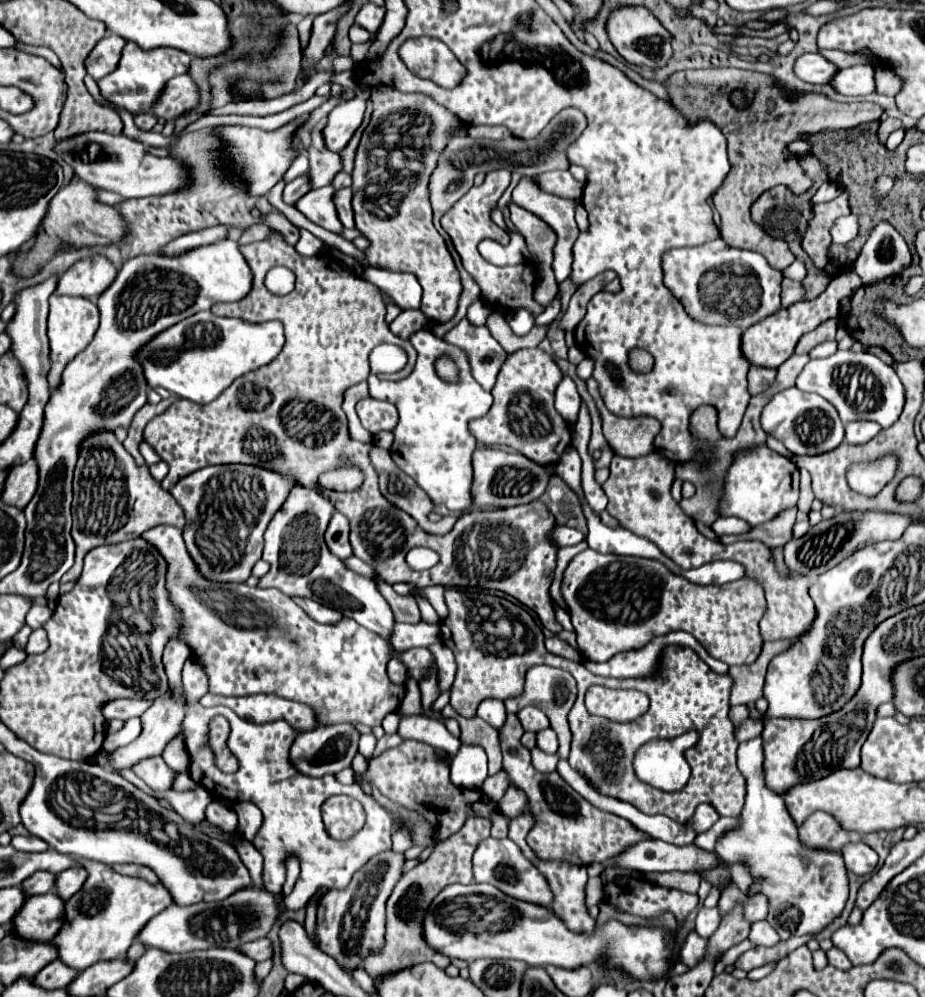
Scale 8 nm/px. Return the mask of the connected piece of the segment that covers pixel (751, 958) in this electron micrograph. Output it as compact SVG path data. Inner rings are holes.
M793 937L789 941L779 941L775 947L755 947L747 953L743 953L737 961L735 967L743 969L743 971L751 971L755 967L761 967L769 961L779 961L783 959L783 955L789 955L793 949L797 949L799 945L805 945L811 937Z

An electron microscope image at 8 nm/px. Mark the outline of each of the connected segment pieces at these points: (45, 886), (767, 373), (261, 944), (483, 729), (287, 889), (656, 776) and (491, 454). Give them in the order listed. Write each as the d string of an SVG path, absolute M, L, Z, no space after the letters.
M37 871L29 879L25 879L21 883L21 887L23 887L23 891L27 895L43 895L43 893L49 893L55 887L55 875L47 873L47 871Z
M753 365L753 367L749 369L747 379L749 379L749 393L751 393L751 395L757 395L757 393L765 391L765 389L773 383L773 379L775 379L775 369Z
M257 939L257 941L245 943L243 947L239 947L239 951L243 951L245 955L249 955L255 961L265 961L265 959L271 959L273 945L269 939Z
M447 704L441 711L443 718L456 718L455 721L461 727L461 741L467 745L479 745L485 749L488 758L488 775L494 775L503 768L501 749L499 749L499 739L497 731L489 727L489 723L481 725L479 717L465 719Z
M291 855L287 857L285 866L287 871L285 885L283 885L283 895L289 895L289 893L291 893L291 889L293 889L293 885L297 883L297 879L300 874L300 863L297 857Z
M692 730L673 739L646 743L637 751L633 761L637 777L661 791L681 791L691 775L684 753L698 740L698 733Z
M475 451L473 455L473 487L471 501L473 507L513 507L531 503L541 497L549 483L549 473L529 461L527 457L507 455L503 451Z

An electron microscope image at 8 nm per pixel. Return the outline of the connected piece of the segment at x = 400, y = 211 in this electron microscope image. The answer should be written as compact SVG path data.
M375 87L371 99L373 143L371 149L357 153L351 173L355 191L354 220L357 229L371 241L365 255L375 267L413 273L423 287L421 311L435 323L447 323L457 313L463 285L443 237L433 227L427 185L443 147L447 147L453 133L465 125L455 113L425 95L409 95L393 87Z

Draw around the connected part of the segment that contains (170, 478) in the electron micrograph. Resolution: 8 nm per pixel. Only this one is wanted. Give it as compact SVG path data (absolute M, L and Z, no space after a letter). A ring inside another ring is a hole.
M273 231L269 238L251 245L239 247L243 257L247 259L249 267L253 267L253 289L251 295L237 303L217 303L211 311L219 317L239 317L243 321L269 321L277 319L285 325L285 337L287 343L281 351L281 355L271 363L265 365L253 373L247 373L239 379L235 379L213 403L199 405L191 401L177 401L173 403L165 413L151 419L145 427L145 441L161 455L161 459L169 465L167 477L161 481L163 489L169 491L179 479L185 475L199 471L209 465L227 465L227 463L243 463L243 465L255 465L255 467L267 467L267 471L275 471L279 475L293 475L297 485L307 489L319 489L317 477L331 469L337 463L337 451L341 451L341 437L337 435L349 435L347 417L341 409L343 403L343 391L351 385L357 385L369 377L369 353L373 347L381 343L391 343L407 353L407 365L391 375L385 375L389 381L399 381L407 377L413 371L413 345L409 341L403 341L395 337L387 323L385 323L385 305L379 297L379 291L375 285L365 283L363 279L357 279L355 275L339 269L341 265L331 255L315 255L315 257L301 257L291 245L287 245L282 235ZM283 265L295 273L295 289L291 295L279 297L267 291L263 285L265 273L275 267ZM251 427L261 427L265 433L275 437L275 451L263 451L259 455L249 453L243 449L245 435Z

